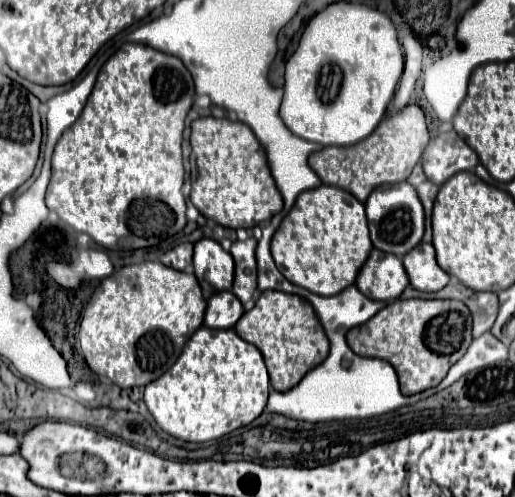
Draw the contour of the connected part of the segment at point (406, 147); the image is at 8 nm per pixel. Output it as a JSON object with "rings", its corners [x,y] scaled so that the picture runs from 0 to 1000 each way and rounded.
{"rings":[[[790,211],[783,223],[748,235],[724,272],[705,280],[701,288],[678,296],[627,296],[600,312],[604,340],[619,352],[631,372],[662,376],[685,388],[701,408],[720,392],[736,372],[763,372],[786,364],[802,336],[814,328],[821,300],[833,288],[833,264],[825,247],[825,231],[810,211]]]}

